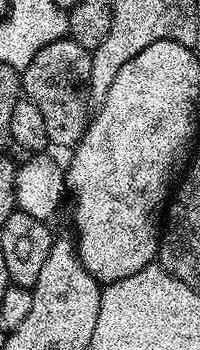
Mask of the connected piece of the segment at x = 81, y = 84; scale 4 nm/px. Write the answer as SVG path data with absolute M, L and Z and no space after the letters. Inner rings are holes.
M73 38L54 40L34 56L22 72L22 94L42 112L46 136L55 146L74 148L84 138L90 121L90 51Z

